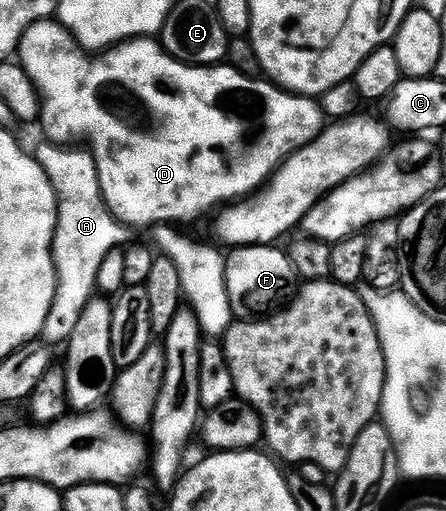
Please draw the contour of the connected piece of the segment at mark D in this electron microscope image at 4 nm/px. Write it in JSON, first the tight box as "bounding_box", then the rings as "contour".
{"bounding_box":[18,20,326,228],"contour":[[[45,20],[29,26],[28,31],[22,36],[18,51],[19,65],[30,76],[30,80],[40,91],[42,105],[40,107],[39,121],[44,122],[44,130],[54,140],[72,140],[68,138],[88,138],[87,145],[98,168],[98,180],[102,188],[104,203],[119,222],[129,228],[145,226],[151,228],[161,224],[180,224],[176,222],[196,222],[203,214],[211,212],[215,206],[223,207],[225,204],[235,203],[237,200],[247,199],[255,195],[271,179],[272,175],[284,165],[290,155],[296,153],[306,144],[310,144],[319,136],[326,119],[323,110],[311,97],[293,94],[268,80],[248,78],[238,72],[231,64],[218,66],[190,66],[186,62],[179,62],[171,58],[159,41],[148,38],[129,40],[106,53],[94,62],[86,60],[87,55],[77,46],[75,39],[59,21]]]}

